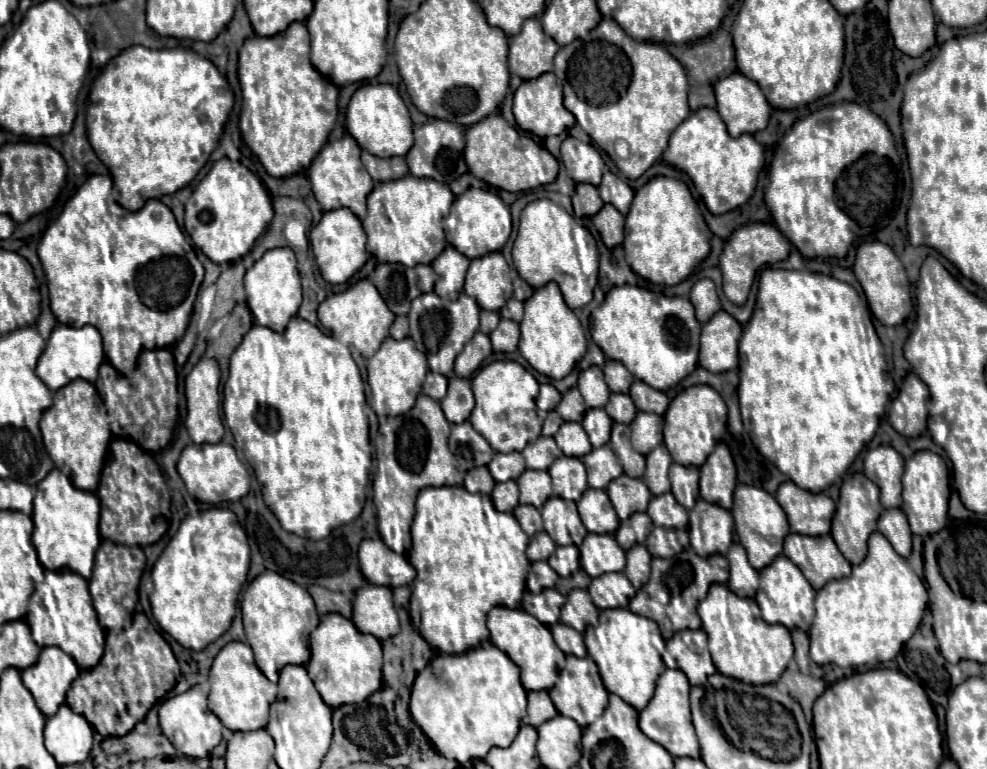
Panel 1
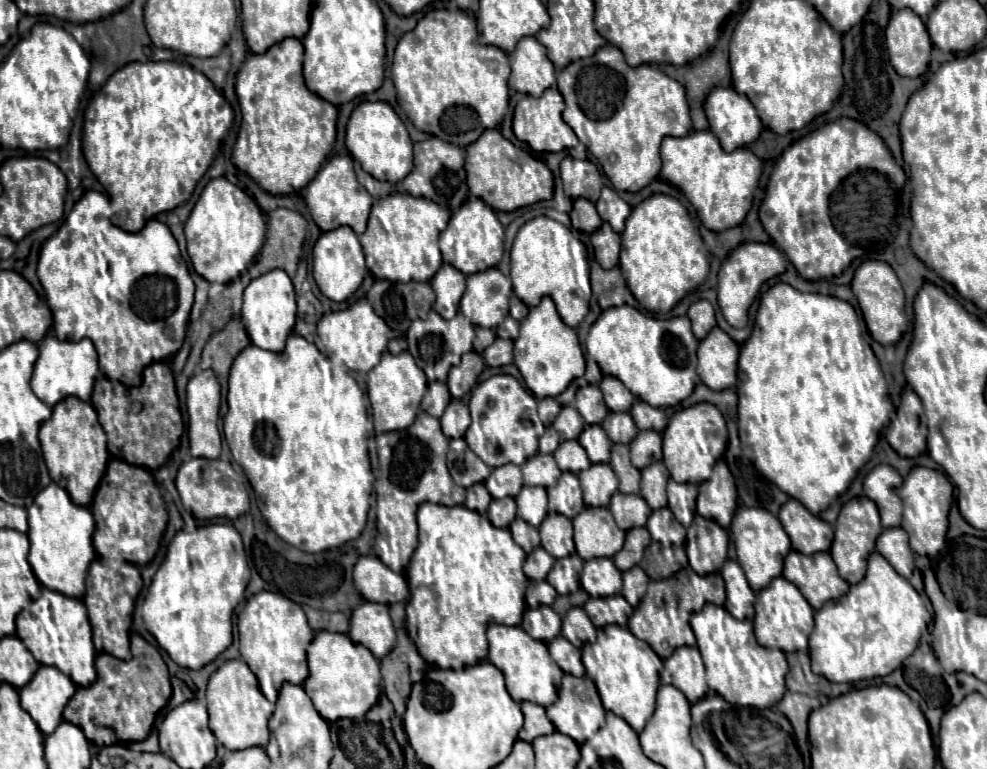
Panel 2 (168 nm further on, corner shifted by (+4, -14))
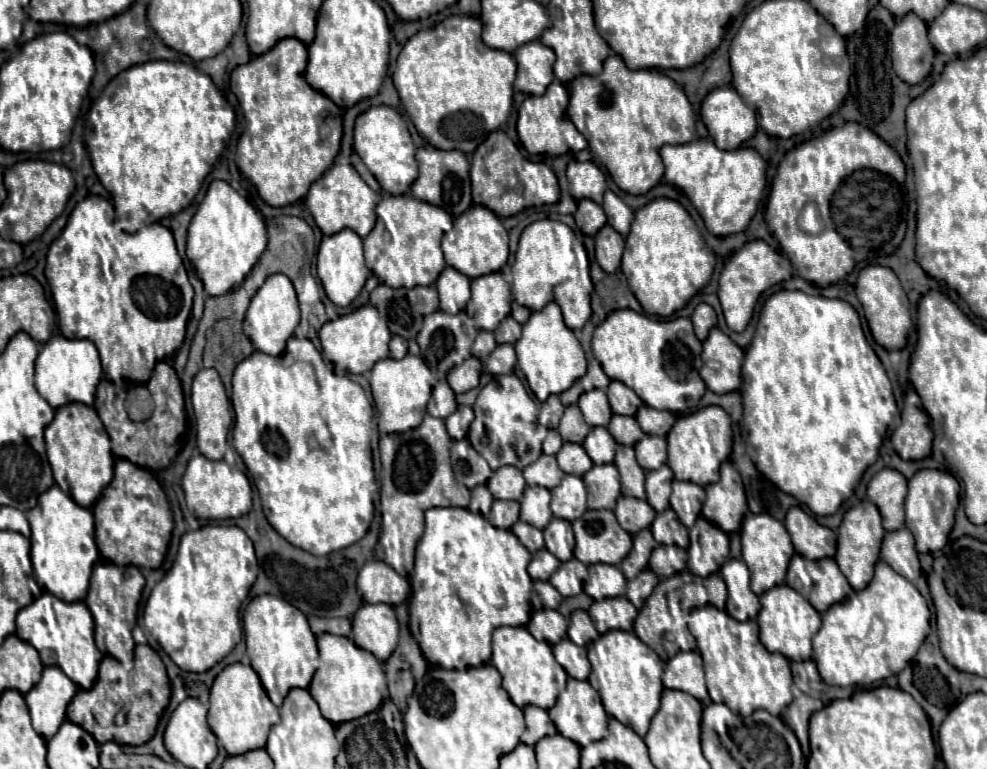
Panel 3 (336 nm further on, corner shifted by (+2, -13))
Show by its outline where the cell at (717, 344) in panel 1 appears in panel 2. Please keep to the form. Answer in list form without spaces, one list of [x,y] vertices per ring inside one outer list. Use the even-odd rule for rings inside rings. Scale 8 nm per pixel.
[[[718,326],[700,340],[696,372],[710,390],[726,390],[736,386],[736,362],[740,346]]]

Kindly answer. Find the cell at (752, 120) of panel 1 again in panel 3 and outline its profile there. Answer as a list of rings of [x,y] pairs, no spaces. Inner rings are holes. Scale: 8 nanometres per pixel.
[[[718,87],[712,89],[706,99],[702,101],[700,107],[700,117],[712,137],[712,141],[716,143],[718,149],[736,149],[740,147],[744,141],[748,141],[754,133],[756,133],[756,113],[752,107],[748,107],[742,97],[738,97],[734,87]]]

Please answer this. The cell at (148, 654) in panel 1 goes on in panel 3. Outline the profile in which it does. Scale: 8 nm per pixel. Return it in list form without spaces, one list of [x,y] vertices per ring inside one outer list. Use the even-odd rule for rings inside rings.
[[[136,645],[134,669],[124,679],[120,661],[106,655],[100,663],[98,681],[94,689],[78,691],[68,705],[68,721],[82,725],[98,743],[114,741],[120,745],[142,745],[154,737],[158,719],[170,699],[170,681],[162,659],[150,645]]]

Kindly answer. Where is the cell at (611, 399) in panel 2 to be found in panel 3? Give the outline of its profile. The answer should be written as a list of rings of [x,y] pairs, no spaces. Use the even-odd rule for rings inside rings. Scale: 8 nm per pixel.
[[[610,381],[606,393],[610,399],[610,407],[616,415],[636,415],[636,411],[642,407],[640,397],[620,381]]]

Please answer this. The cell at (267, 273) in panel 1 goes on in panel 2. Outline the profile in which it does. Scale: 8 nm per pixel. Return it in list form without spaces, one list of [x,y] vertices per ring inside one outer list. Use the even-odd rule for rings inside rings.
[[[270,270],[248,284],[248,288],[244,290],[242,324],[254,346],[272,352],[282,352],[288,334],[294,330],[294,322],[296,322],[296,294],[292,280],[284,270]]]

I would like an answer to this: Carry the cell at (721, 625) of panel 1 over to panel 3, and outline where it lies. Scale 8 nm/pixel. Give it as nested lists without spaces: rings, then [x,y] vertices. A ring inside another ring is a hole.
[[[712,605],[690,611],[688,627],[698,641],[702,655],[708,695],[714,703],[724,703],[732,713],[748,717],[756,709],[766,709],[772,715],[792,701],[792,675],[790,663],[780,653],[770,653],[758,639],[756,621],[734,621],[726,611]]]

